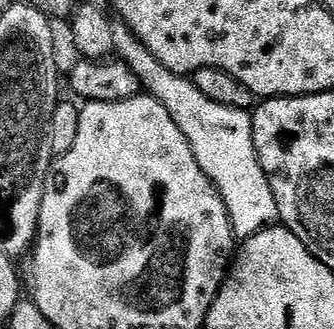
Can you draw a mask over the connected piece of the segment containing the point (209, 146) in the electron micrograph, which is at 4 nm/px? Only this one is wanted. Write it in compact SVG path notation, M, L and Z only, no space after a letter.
M120 20L115 21L112 28L112 44L117 61L132 68L143 91L164 104L164 108L168 108L168 116L176 120L176 128L184 132L184 140L188 140L192 156L196 156L196 164L200 164L204 176L212 180L228 208L235 239L251 238L253 234L275 225L279 221L276 196L272 196L268 176L264 176L264 168L260 168L260 160L256 156L251 111L224 108L224 104L208 100L208 96L202 95L189 77L173 74L164 68L164 64L160 64L160 60L156 60L156 56L152 56L152 52L148 52L148 48L144 48L144 44L140 44L140 40L136 40L133 32Z

